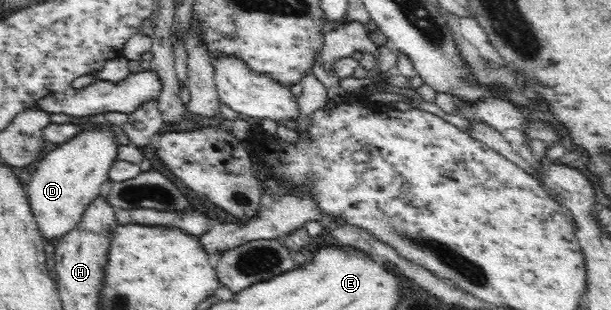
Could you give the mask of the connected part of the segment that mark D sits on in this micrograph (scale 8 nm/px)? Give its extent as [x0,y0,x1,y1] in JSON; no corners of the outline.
[26,130,121,241]

